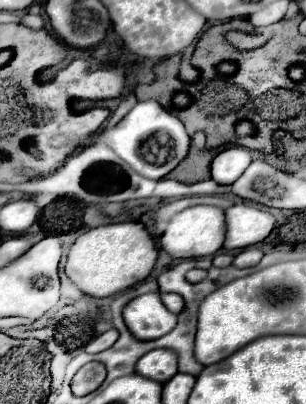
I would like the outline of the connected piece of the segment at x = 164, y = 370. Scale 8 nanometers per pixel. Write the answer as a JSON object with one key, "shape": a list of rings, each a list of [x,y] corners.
{"shape":[[[154,349],[144,357],[140,357],[136,365],[136,373],[166,383],[178,373],[178,355],[174,355],[174,351],[170,349]]]}

